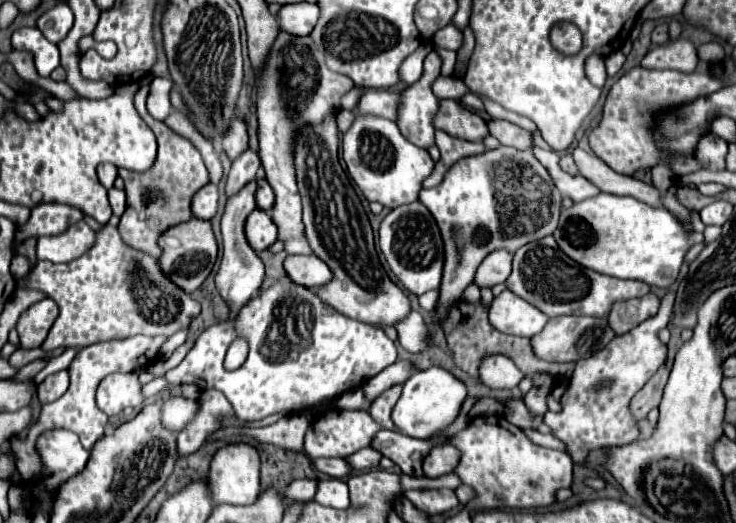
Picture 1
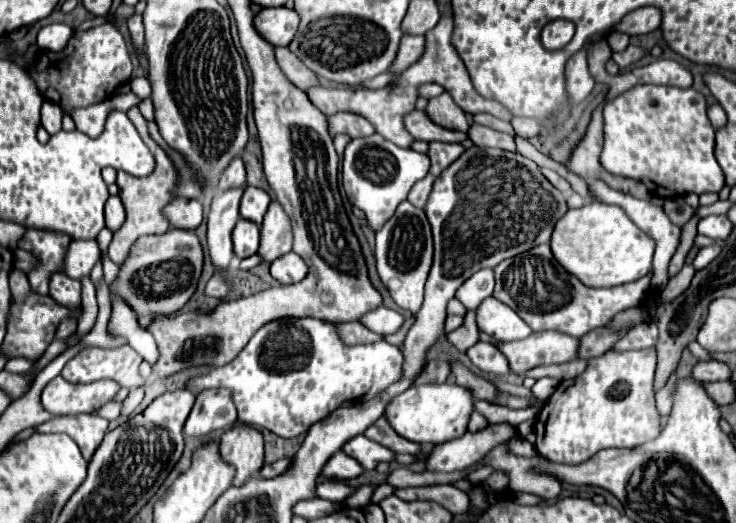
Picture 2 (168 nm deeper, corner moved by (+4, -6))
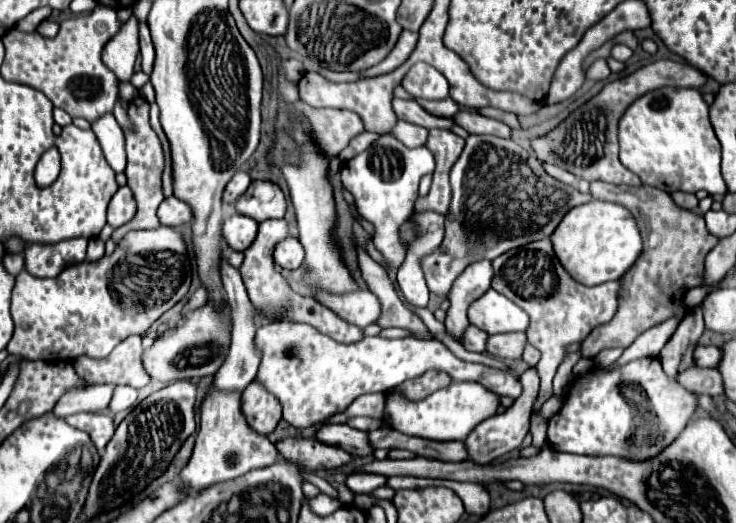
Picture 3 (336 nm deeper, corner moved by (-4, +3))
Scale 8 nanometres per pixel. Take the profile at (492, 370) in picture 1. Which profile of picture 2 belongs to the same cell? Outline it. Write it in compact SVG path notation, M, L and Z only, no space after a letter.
M476 342L474 346L470 346L466 350L466 354L472 360L472 364L478 366L482 372L492 372L492 374L506 374L506 372L510 372L508 364L506 364L506 358L492 344Z

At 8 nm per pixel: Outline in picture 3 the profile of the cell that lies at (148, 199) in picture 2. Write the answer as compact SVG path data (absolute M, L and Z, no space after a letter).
M136 97L130 101L128 105L128 115L130 115L130 121L134 125L134 129L130 133L126 133L126 153L128 153L128 165L126 165L126 177L128 177L128 187L132 189L134 193L134 199L138 203L138 211L134 215L134 219L118 229L114 229L112 233L112 241L118 245L124 235L128 231L134 231L134 229L156 229L160 227L160 219L156 215L156 209L158 205L164 201L164 193L162 193L162 171L164 171L164 153L162 153L162 145L160 145L160 139L158 135L152 131L150 127L150 121L148 121L148 109L150 105L146 103L146 99L142 97Z

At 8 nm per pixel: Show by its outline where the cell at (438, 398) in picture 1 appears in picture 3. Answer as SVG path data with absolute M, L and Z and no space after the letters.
M452 381L448 387L438 389L420 401L410 401L400 393L386 395L384 421L406 435L426 437L434 441L464 441L464 437L474 429L474 425L482 423L484 419L496 413L500 405L498 399L500 399L498 395L492 395L492 391L484 389L478 383L454 383Z

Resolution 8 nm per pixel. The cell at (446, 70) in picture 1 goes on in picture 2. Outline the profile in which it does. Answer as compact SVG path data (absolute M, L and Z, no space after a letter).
M422 84L422 86L418 88L418 96L426 98L426 100L436 98L436 96L440 96L442 92L444 92L444 88L442 88L442 86L438 86L438 84Z

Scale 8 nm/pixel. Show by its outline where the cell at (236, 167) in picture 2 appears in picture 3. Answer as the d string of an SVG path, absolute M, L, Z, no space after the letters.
M238 171L232 179L230 179L230 183L226 185L226 189L224 189L224 197L222 197L222 201L226 203L226 205L232 205L246 189L248 189L248 185L252 183L252 179L248 177L248 173L244 173L244 171Z

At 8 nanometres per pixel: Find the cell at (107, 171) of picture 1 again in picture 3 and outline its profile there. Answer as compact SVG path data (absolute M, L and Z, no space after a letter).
M106 113L98 117L92 123L92 131L98 137L102 151L106 155L106 161L116 173L122 173L126 167L126 151L124 151L124 135L120 125L116 123L112 113Z

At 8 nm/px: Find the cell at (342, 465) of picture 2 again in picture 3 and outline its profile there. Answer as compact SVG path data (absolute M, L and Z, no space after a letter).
M284 439L278 445L278 451L284 459L290 459L308 471L318 469L336 469L350 463L354 457L340 447L326 445L316 439Z

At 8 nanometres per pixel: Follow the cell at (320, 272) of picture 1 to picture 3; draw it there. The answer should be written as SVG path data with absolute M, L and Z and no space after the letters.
M286 237L274 249L274 261L282 269L298 269L304 261L304 247L296 237Z

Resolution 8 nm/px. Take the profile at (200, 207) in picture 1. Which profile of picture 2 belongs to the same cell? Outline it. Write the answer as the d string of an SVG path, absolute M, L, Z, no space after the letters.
M176 198L162 210L164 218L172 224L172 228L194 230L202 222L202 204L198 200Z

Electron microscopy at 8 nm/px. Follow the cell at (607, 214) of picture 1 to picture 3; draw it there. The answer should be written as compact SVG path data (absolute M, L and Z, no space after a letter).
M600 199L570 209L550 239L564 269L584 285L620 279L642 253L642 233L630 211L618 203Z

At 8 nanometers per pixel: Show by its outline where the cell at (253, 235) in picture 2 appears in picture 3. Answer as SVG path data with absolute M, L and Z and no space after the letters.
M234 213L232 217L228 217L222 225L222 235L226 237L228 245L234 251L246 251L246 247L254 243L256 233L258 233L258 223L240 213Z

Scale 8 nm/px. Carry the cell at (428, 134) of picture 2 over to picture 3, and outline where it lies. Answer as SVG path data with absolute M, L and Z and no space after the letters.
M394 99L394 111L398 115L398 119L426 127L426 129L452 129L454 127L454 119L446 119L446 117L436 117L428 111L424 111L416 101L406 101L406 99Z

